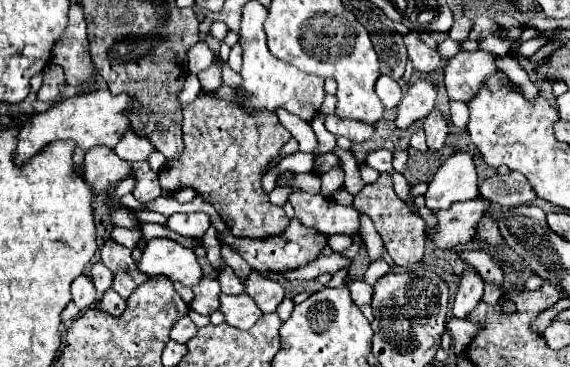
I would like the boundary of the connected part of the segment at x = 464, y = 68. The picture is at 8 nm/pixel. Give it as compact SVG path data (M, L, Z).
M458 52L444 68L444 86L450 100L468 102L484 86L484 78L494 74L496 56L490 52Z

